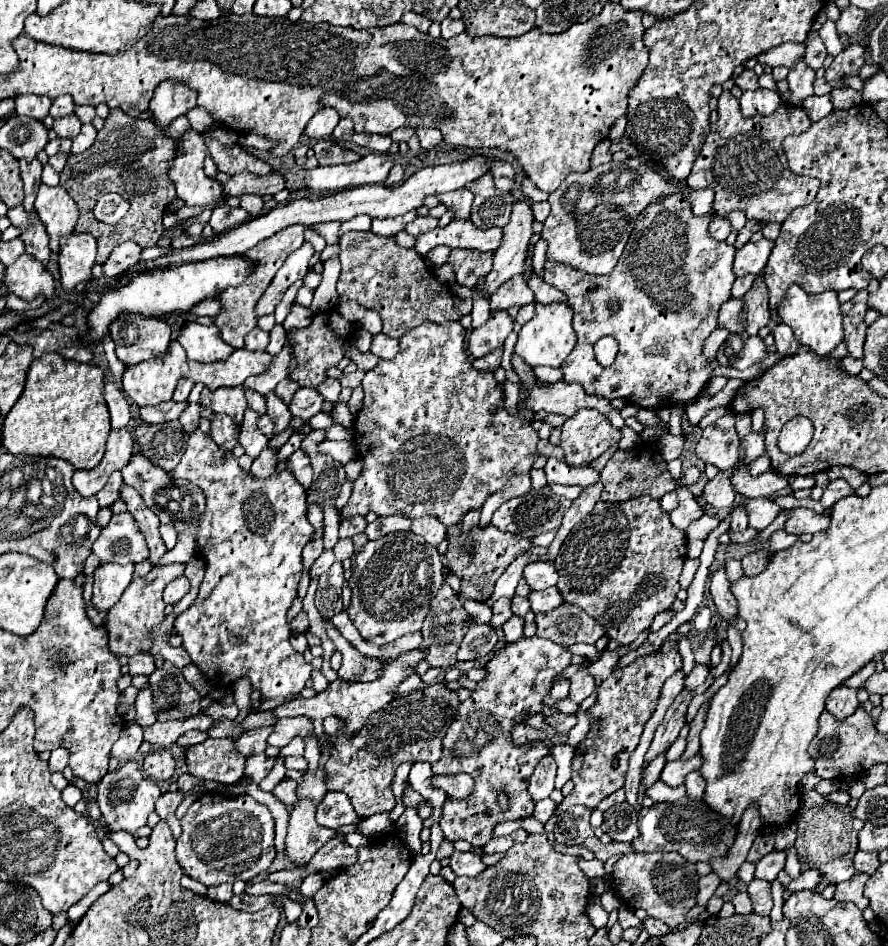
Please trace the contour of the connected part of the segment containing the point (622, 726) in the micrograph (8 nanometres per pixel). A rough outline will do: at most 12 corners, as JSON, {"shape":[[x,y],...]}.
{"shape":[[678,650],[616,670],[588,710],[572,764],[574,804],[624,786],[628,756],[682,668]]}

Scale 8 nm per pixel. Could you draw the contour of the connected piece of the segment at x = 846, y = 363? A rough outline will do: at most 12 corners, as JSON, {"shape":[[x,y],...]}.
{"shape":[[842,358],[842,370],[850,376],[860,374],[864,364],[862,358]]}

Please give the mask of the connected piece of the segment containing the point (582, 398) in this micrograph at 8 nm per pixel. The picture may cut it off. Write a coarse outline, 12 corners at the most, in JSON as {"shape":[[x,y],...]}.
{"shape":[[564,380],[528,390],[524,406],[570,418],[582,408],[624,426],[610,400]]}

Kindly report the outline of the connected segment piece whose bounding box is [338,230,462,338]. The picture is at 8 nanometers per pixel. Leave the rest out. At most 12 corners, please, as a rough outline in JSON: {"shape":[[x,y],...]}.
{"shape":[[374,232],[340,238],[338,294],[384,334],[460,320],[418,252]]}

